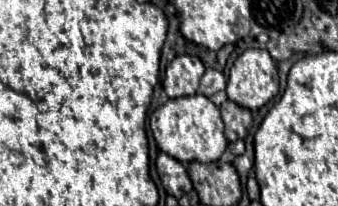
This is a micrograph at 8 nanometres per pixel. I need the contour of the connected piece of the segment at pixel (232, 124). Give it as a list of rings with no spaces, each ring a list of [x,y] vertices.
[[[225,101],[221,105],[221,117],[225,123],[225,137],[229,143],[244,139],[252,127],[252,114],[247,109],[237,107],[233,101]]]

